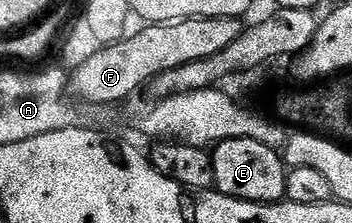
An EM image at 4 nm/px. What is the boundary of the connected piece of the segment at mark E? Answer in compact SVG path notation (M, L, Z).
M231 138L219 142L211 151L211 156L216 181L215 189L219 193L243 202L271 204L285 201L289 167L285 166L280 150L270 148L266 144L258 144L258 140Z

